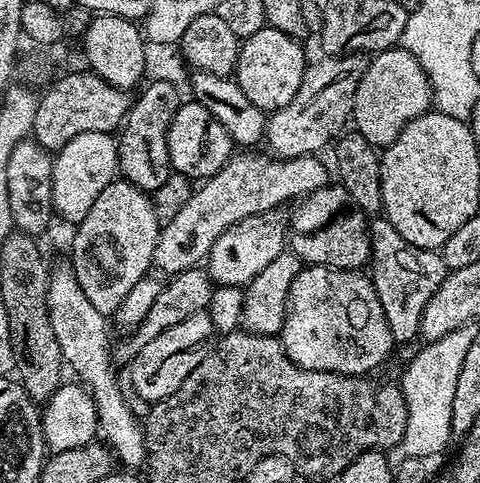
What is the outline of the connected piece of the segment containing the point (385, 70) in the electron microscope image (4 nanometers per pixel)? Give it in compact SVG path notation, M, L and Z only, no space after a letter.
M395 46L375 53L367 63L353 100L352 122L371 145L385 148L399 136L408 122L429 111L432 103L433 92L423 67L411 52Z

